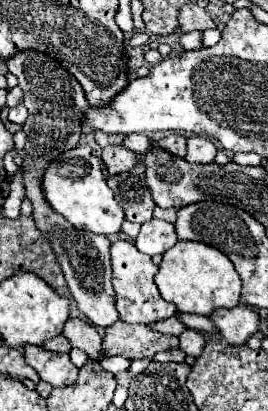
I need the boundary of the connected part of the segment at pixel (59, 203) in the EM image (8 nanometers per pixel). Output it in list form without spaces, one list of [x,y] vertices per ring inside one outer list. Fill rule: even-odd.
[[[77,146],[59,154],[45,170],[41,188],[51,208],[57,214],[65,216],[65,220],[69,220],[75,228],[89,230],[95,234],[105,234],[105,236],[119,232],[123,222],[123,210],[115,202],[113,192],[105,182],[101,160],[93,154],[91,146]]]

